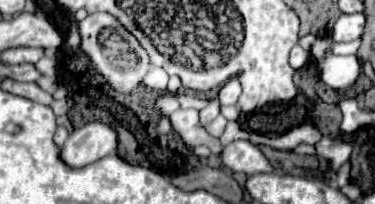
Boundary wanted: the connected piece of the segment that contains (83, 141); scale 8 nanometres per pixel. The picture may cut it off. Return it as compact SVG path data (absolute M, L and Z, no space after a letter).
M88 122L74 130L60 146L60 160L70 168L84 168L116 152L116 132L102 122Z

